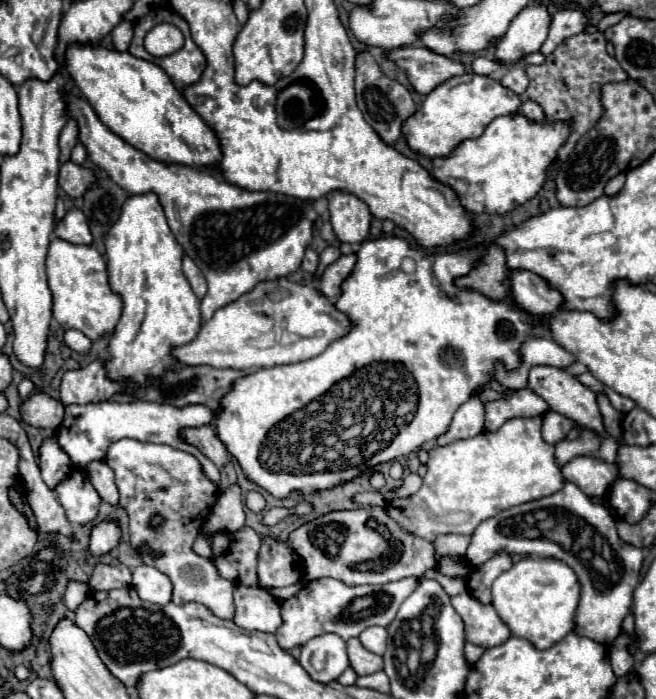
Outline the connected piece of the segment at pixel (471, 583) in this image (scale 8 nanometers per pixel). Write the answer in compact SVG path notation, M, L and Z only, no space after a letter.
M502 552L484 562L482 566L474 568L470 572L470 578L466 582L470 594L480 602L480 604L492 604L492 582L506 570L512 568L512 558L510 554Z

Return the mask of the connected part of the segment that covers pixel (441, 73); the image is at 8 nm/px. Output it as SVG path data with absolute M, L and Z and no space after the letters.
M402 46L394 48L386 54L398 68L402 68L408 76L412 88L426 96L432 88L446 82L456 74L464 74L466 66L452 56L442 56L424 46Z

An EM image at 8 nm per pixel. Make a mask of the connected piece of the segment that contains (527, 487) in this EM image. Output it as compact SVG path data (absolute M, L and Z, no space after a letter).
M542 416L512 418L496 432L430 450L424 484L414 496L392 500L388 514L410 534L432 542L438 534L472 534L480 522L506 508L558 492L566 478L556 464L554 444L544 442L540 428Z

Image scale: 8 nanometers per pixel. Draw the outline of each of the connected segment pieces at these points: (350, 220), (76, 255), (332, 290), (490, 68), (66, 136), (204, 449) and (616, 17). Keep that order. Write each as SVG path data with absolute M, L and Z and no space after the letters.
M332 192L328 196L330 208L330 222L334 234L340 242L360 244L366 240L370 232L372 214L368 206L352 194L346 192Z
M52 240L46 258L48 284L52 290L52 316L58 320L62 330L80 330L92 342L98 336L110 334L122 316L122 298L110 288L106 262L92 246L66 244L64 240Z
M356 254L340 256L334 264L330 264L330 266L322 272L322 276L314 276L312 280L318 282L318 290L320 290L330 302L334 302L334 300L338 298L342 280L350 274L350 270L352 270L354 264L356 264Z
M478 56L478 58L472 62L472 70L474 70L476 74L484 74L484 76L492 74L492 72L498 70L498 68L500 68L500 64L498 64L496 60L490 60L490 58L484 58L484 56Z
M70 118L60 134L60 162L62 164L66 160L70 160L70 152L76 142L78 142L78 122L74 118Z
M198 426L198 428L180 428L180 436L186 444L196 446L206 458L210 458L216 466L222 466L228 460L228 452L224 444L214 436L212 426Z
M614 12L614 14L606 14L596 26L586 26L586 30L584 32L604 32L606 28L610 28L610 26L614 26L614 24L618 24L624 16L628 16L628 12Z

